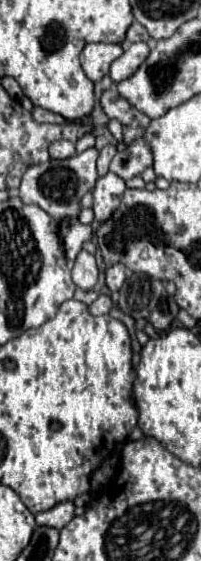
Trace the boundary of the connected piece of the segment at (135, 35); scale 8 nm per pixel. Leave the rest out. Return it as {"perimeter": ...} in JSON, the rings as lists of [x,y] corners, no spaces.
{"perimeter":[[[133,22],[133,24],[129,26],[129,30],[127,30],[127,40],[129,40],[129,42],[147,42],[149,46],[155,44],[155,40],[147,34],[147,30],[145,30],[139,22]]]}

